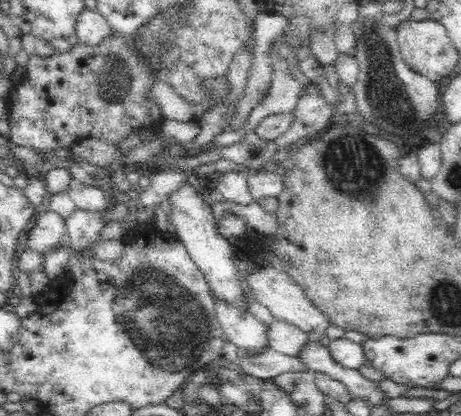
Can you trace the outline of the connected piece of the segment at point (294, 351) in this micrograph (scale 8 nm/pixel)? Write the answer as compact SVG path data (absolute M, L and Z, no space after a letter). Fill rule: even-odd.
M274 318L267 332L268 348L285 356L296 357L309 342L301 328L281 318Z

